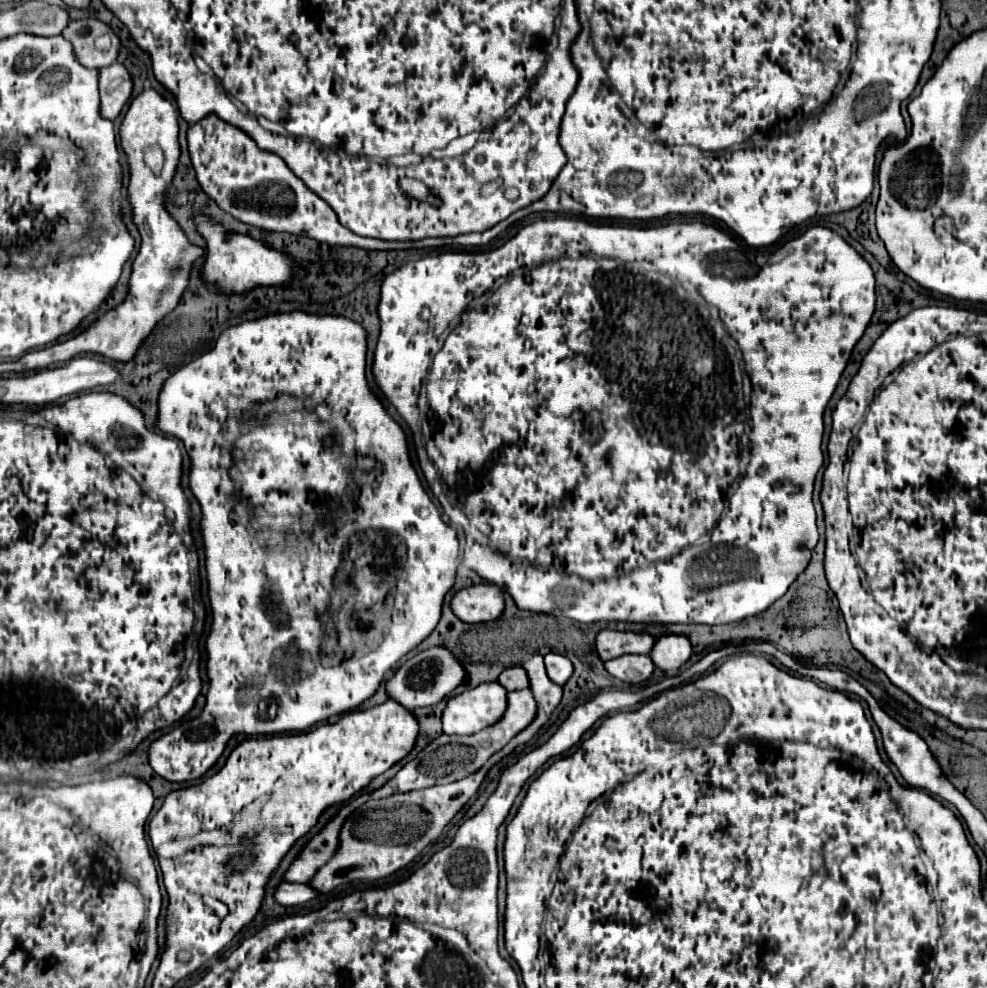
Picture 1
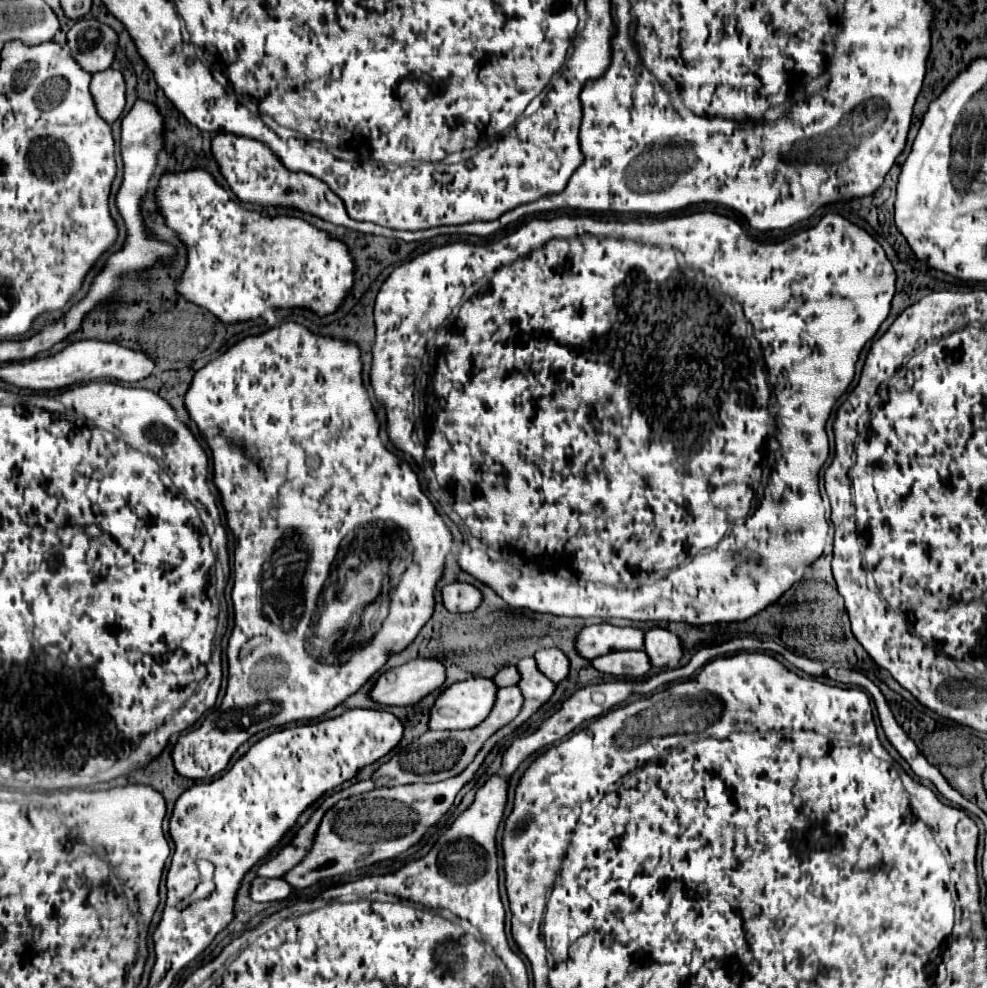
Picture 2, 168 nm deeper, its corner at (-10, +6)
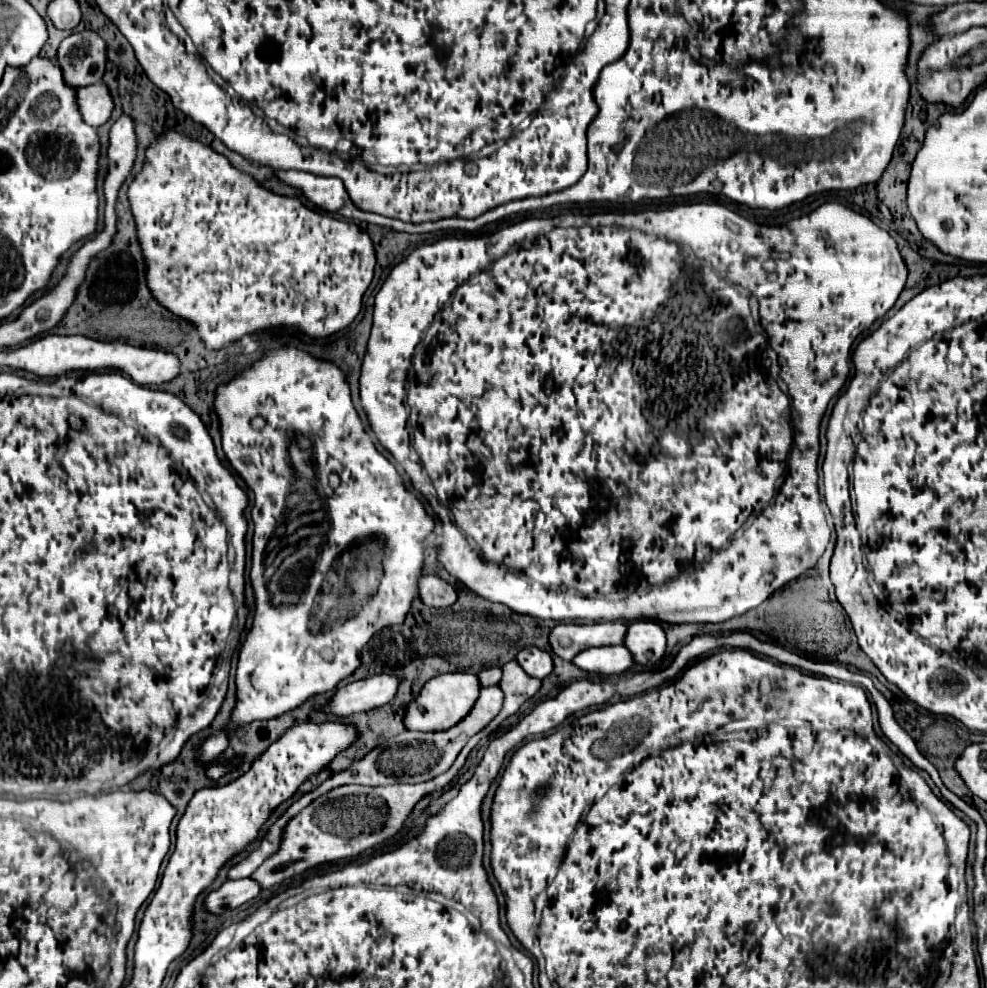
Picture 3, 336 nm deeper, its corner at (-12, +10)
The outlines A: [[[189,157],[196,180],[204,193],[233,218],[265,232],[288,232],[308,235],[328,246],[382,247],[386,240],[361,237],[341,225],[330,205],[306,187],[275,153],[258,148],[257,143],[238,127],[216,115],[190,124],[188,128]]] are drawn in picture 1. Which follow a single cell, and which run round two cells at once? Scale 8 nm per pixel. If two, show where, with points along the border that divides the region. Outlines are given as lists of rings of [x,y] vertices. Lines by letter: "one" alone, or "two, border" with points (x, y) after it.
A: one

